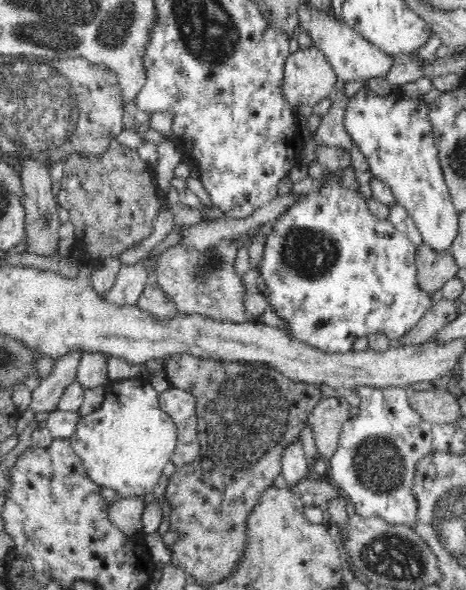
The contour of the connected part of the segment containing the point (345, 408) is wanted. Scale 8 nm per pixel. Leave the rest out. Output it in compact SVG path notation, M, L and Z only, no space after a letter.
M343 393L341 397L327 397L319 400L309 416L316 451L319 458L328 463L338 449L343 425L350 419L350 409L346 393Z

